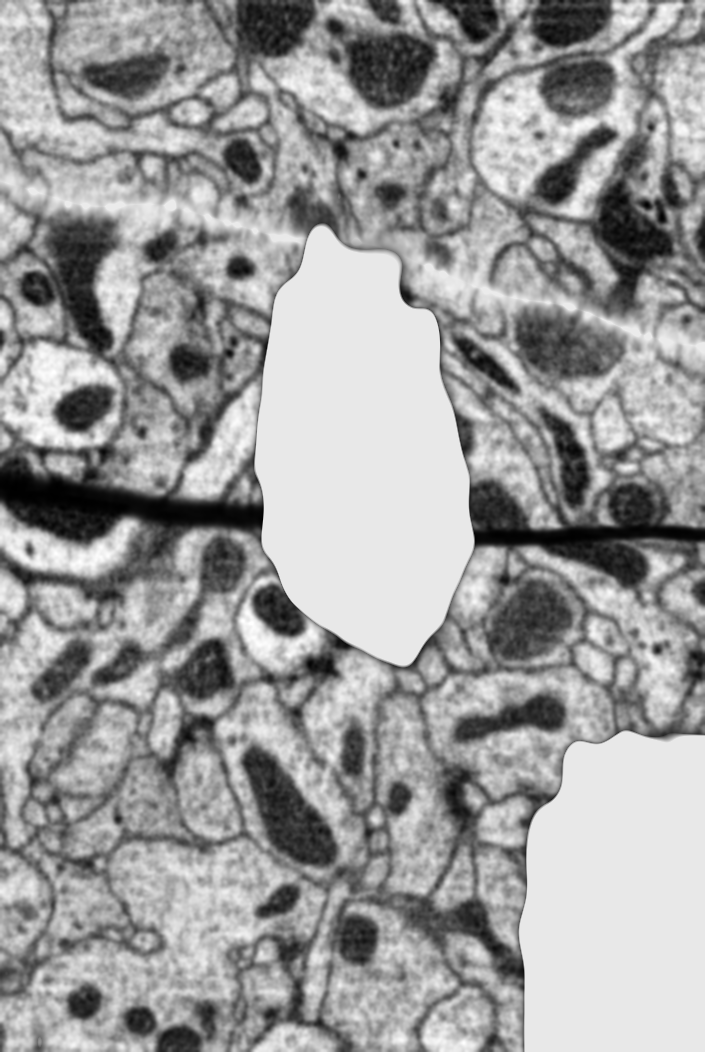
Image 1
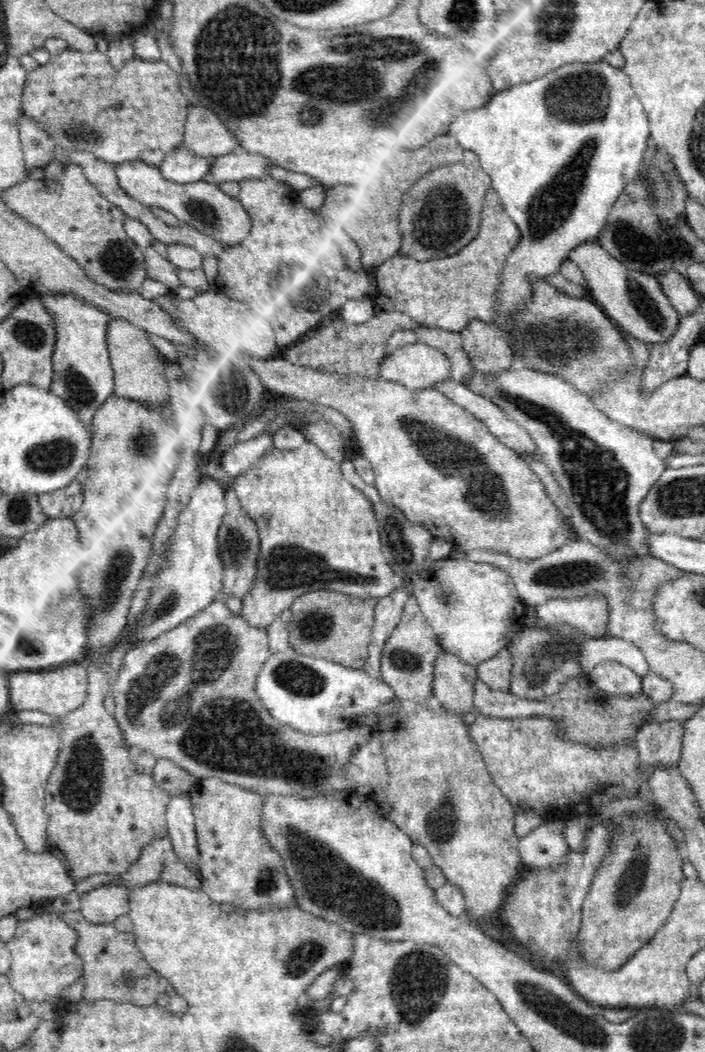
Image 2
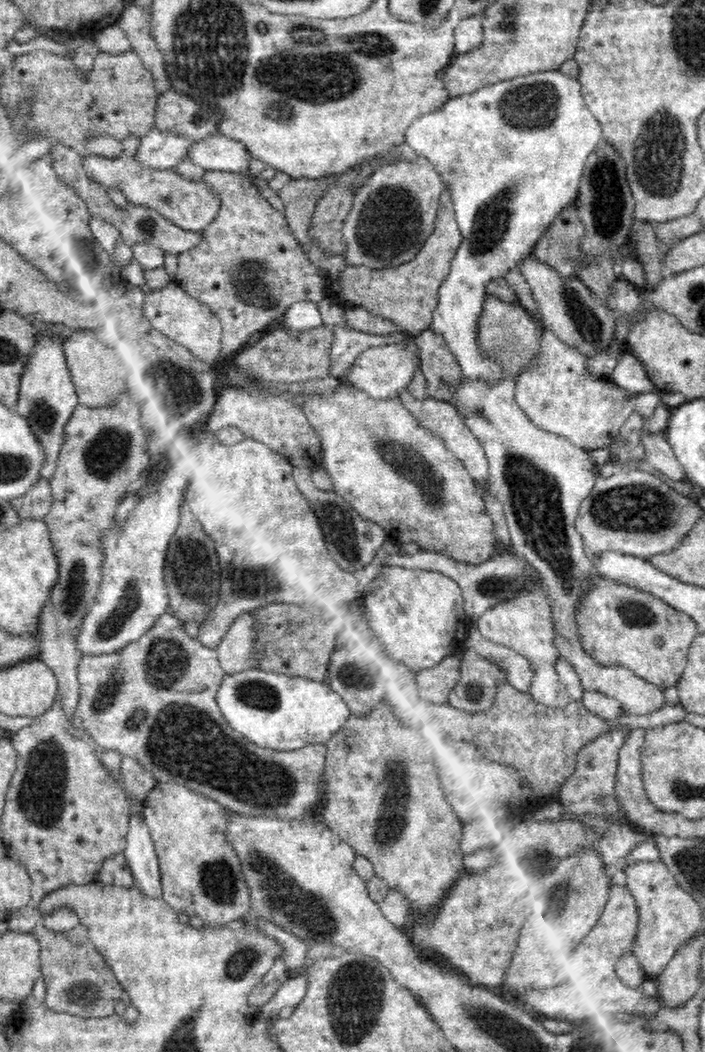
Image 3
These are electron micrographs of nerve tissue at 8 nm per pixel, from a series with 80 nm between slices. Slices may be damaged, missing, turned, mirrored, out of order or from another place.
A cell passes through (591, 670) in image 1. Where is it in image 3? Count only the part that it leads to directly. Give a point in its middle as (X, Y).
(525, 622)

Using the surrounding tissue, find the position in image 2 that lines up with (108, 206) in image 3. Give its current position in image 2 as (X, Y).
(145, 211)

